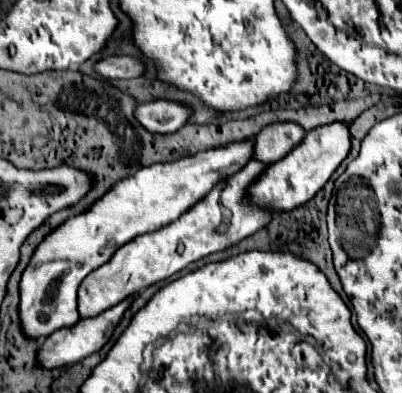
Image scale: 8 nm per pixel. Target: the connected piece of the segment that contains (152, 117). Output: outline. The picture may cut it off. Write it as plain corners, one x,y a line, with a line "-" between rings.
152,101
138,105
134,115
146,131
168,135
178,131
188,121
190,109
174,101

